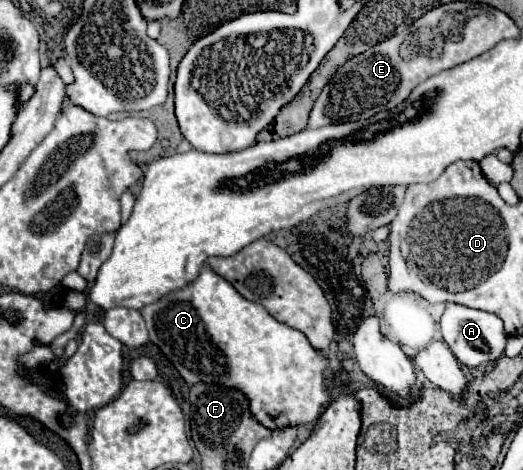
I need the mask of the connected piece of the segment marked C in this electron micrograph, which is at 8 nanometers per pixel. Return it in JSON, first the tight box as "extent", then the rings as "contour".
{"extent":[139,263,333,429],"contour":[[[207,263],[201,267],[199,277],[193,283],[181,291],[171,291],[159,297],[155,303],[139,309],[139,313],[145,319],[151,341],[167,355],[189,385],[205,381],[241,389],[251,401],[251,413],[269,429],[311,423],[333,399],[329,383],[325,383],[327,357],[321,351],[315,351],[301,331],[279,323],[261,305],[239,295],[237,289],[219,277]]]}

